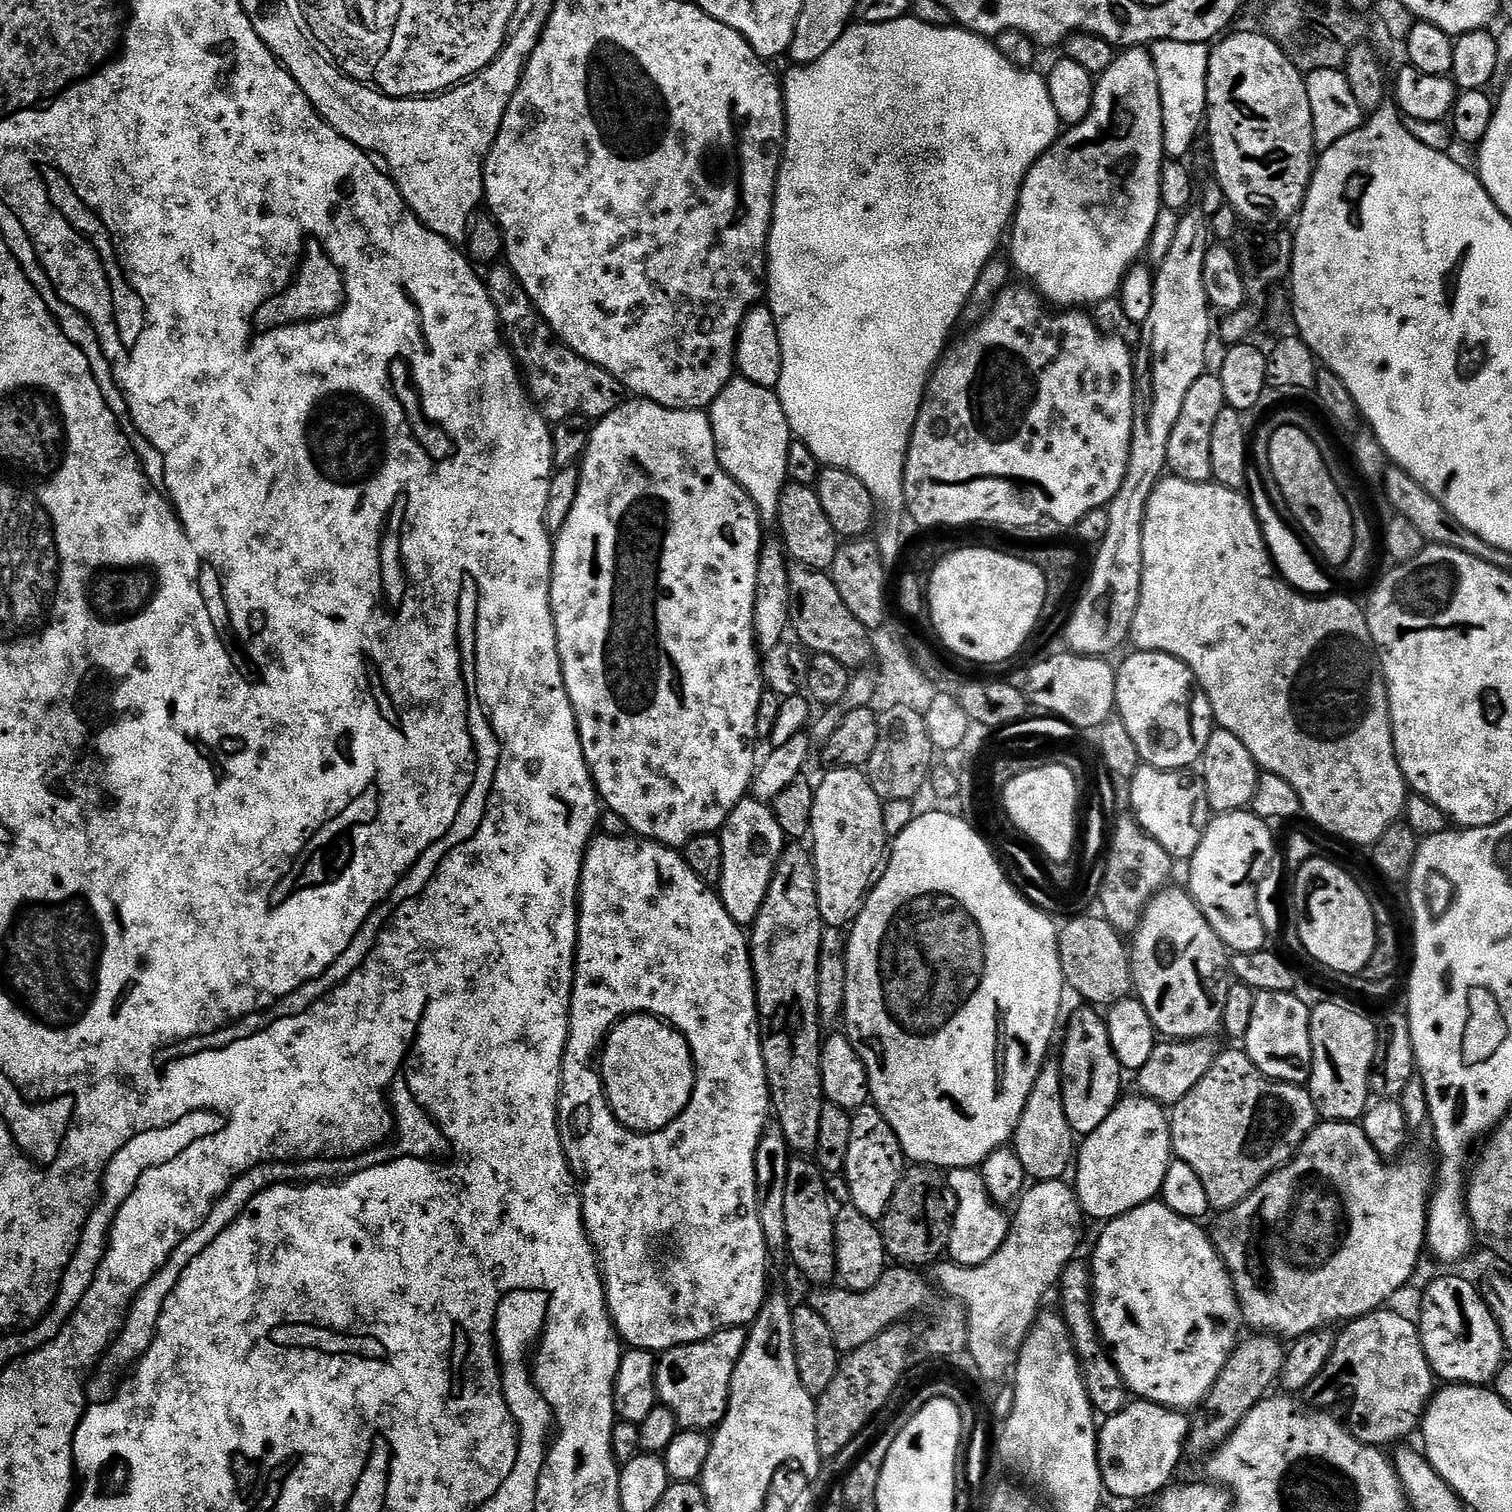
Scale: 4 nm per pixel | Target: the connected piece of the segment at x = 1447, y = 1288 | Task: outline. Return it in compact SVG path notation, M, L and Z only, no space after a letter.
M1444 1276L1429 1286L1424 1309L1418 1315L1418 1327L1428 1364L1444 1382L1488 1386L1505 1364L1504 1339L1494 1314L1480 1295L1479 1287L1460 1276Z

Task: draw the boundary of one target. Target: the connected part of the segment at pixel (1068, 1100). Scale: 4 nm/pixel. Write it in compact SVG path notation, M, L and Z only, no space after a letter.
M1084 1006L1069 1022L1068 1033L1064 1036L1064 1109L1073 1133L1080 1138L1086 1138L1098 1131L1122 1099L1122 1069L1112 1045L1112 1033L1105 1017L1096 1012L1099 1011L1095 1007Z

